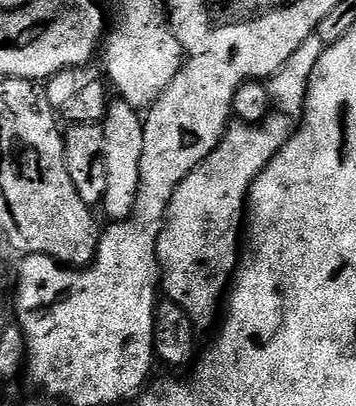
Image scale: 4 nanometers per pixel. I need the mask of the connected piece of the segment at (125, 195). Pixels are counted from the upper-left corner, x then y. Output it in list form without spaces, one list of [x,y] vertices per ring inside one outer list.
[[[111,98],[106,107],[106,115],[100,126],[104,133],[104,169],[108,174],[100,211],[107,215],[107,220],[127,219],[132,213],[132,205],[136,205],[136,189],[140,185],[140,156],[144,150],[142,121],[139,108],[122,98]]]

